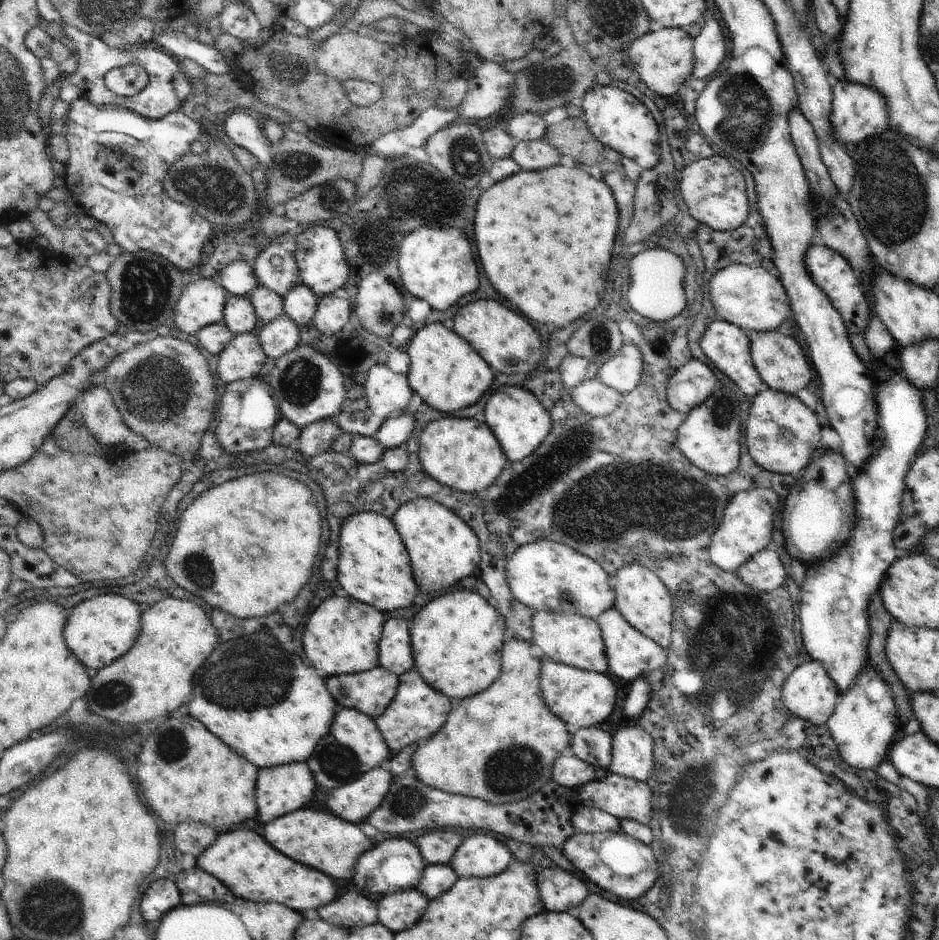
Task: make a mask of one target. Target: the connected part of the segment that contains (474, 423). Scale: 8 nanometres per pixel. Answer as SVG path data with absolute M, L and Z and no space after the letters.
M442 417L428 423L419 438L418 458L424 472L434 480L463 493L490 486L508 462L492 429L475 417Z

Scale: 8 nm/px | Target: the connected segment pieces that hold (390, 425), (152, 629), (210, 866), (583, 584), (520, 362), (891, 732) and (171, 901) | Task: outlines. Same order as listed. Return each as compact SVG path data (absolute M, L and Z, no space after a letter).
M397 413L386 419L374 437L386 449L404 446L411 437L414 425L414 414Z
M164 597L156 604L153 604L149 610L146 610L141 614L140 636L138 640L132 645L132 648L123 654L119 659L116 659L113 663L110 663L107 667L101 668L99 671L92 673L91 685L88 688L85 697L88 701L89 709L98 716L103 716L112 722L120 722L120 724L142 724L142 722L148 722L148 720L154 720L158 716L168 716L183 704L188 704L190 701L190 694L192 694L192 683L194 680L194 673L208 660L208 657L212 654L212 651L216 648L216 642L219 640L219 632L215 627L215 624L211 620L211 612L202 603L190 600L188 598L178 597Z
M254 830L219 831L216 840L196 858L195 864L215 876L240 900L282 903L299 913L310 908L318 910L341 892L339 883L331 876L292 860Z
M538 539L510 557L505 574L515 599L537 611L556 611L597 619L615 603L610 575L589 556L567 544Z
M485 298L468 302L460 308L454 318L453 331L461 336L470 346L498 372L520 374L532 372L542 364L542 339L526 317L502 306L496 300Z
M869 662L862 669L857 683L850 687L838 701L825 725L835 740L840 758L851 767L872 771L877 770L882 762L888 760L889 750L901 726L890 685L871 667Z
M160 879L149 886L140 900L140 910L146 920L160 920L164 914L182 904L179 888L172 879Z

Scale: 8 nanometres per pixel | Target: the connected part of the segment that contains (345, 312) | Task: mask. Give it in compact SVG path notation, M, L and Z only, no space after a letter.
M330 293L319 297L312 323L322 334L332 336L345 327L344 324L348 322L350 314L352 308L348 299Z

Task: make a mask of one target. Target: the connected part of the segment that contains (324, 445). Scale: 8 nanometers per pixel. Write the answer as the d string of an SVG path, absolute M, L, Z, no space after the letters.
M336 418L314 421L302 428L291 447L306 456L318 456L331 449L334 441L344 433Z

